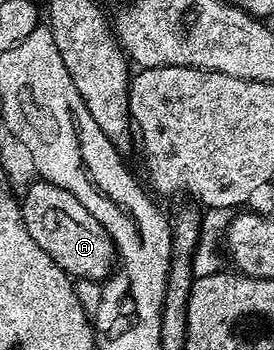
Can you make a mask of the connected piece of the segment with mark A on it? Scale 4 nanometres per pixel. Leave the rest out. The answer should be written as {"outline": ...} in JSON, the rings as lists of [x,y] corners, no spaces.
{"outline":[[[35,181],[21,195],[21,206],[23,224],[25,229],[29,229],[29,237],[33,237],[33,241],[37,241],[37,245],[41,245],[49,257],[53,257],[55,264],[66,275],[76,280],[103,281],[112,274],[117,263],[115,242],[101,221],[97,221],[97,217],[93,217],[93,213],[89,213],[89,209],[85,209],[77,197],[73,197],[73,193],[46,181]]]}

